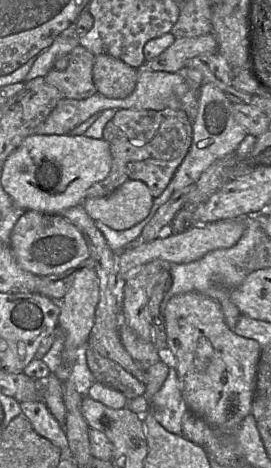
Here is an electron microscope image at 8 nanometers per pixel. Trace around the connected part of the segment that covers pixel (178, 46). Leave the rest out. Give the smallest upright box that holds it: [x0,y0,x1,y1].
[144,33,218,73]

